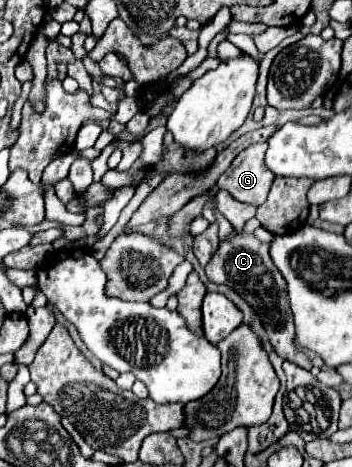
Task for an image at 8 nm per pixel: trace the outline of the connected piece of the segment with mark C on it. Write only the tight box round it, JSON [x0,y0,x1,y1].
[206,233,312,371]

